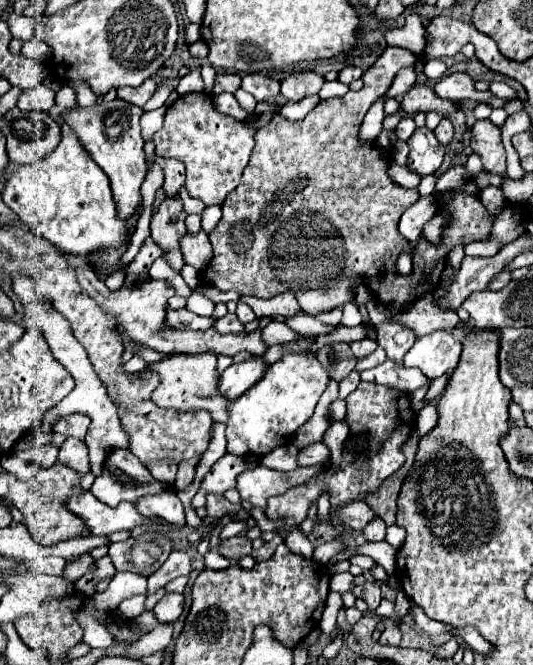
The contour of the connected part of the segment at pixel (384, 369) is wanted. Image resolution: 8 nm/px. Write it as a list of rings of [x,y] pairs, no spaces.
[[[385,361],[383,365],[377,365],[373,369],[361,371],[361,381],[385,385],[389,389],[397,389],[403,393],[411,393],[411,391],[427,387],[431,383],[431,379],[427,379],[421,371],[407,369],[407,367],[391,363],[391,361]]]

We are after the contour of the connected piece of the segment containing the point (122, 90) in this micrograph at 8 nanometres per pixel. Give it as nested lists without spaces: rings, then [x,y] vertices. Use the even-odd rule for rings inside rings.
[[[149,77],[139,87],[119,87],[117,89],[117,97],[125,99],[127,103],[133,103],[137,107],[143,107],[147,103],[147,99],[155,93],[155,89],[157,89],[155,79]]]

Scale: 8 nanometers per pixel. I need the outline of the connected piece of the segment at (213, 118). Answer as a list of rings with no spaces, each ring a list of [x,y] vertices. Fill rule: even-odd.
[[[187,93],[173,101],[165,113],[165,123],[163,127],[153,135],[155,151],[159,157],[173,157],[181,159],[185,163],[185,187],[191,197],[201,199],[205,205],[221,205],[223,199],[239,185],[241,173],[249,163],[249,155],[253,151],[253,127],[245,125],[229,115],[219,113],[213,107],[213,99],[207,93]]]

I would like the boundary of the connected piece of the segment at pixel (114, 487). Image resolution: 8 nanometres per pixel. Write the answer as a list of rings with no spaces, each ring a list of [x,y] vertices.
[[[113,449],[113,451],[109,451],[109,455],[107,455],[107,459],[105,459],[105,463],[103,463],[103,471],[101,471],[101,475],[95,477],[95,483],[91,485],[89,491],[91,491],[99,501],[103,501],[103,503],[107,503],[107,505],[111,505],[111,507],[117,507],[121,501],[137,501],[137,499],[141,499],[141,497],[159,495],[159,493],[169,491],[169,489],[171,489],[171,487],[169,487],[167,483],[163,483],[163,481],[157,481],[157,479],[147,471],[147,467],[145,467],[139,459],[135,459],[135,455],[133,455],[131,451]]]

